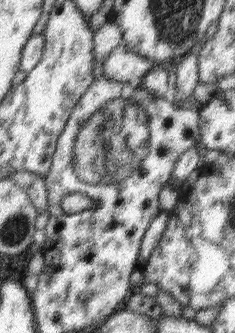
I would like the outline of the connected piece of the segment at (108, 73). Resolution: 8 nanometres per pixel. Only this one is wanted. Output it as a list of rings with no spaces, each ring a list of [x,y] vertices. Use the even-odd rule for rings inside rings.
[[[123,43],[114,47],[102,64],[104,77],[123,83],[139,81],[153,68],[150,59],[128,50]]]

